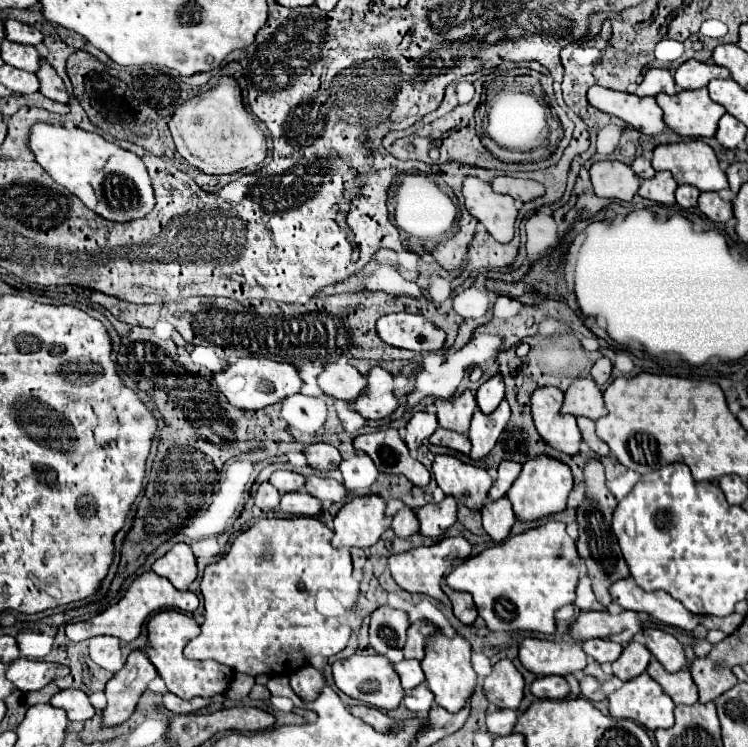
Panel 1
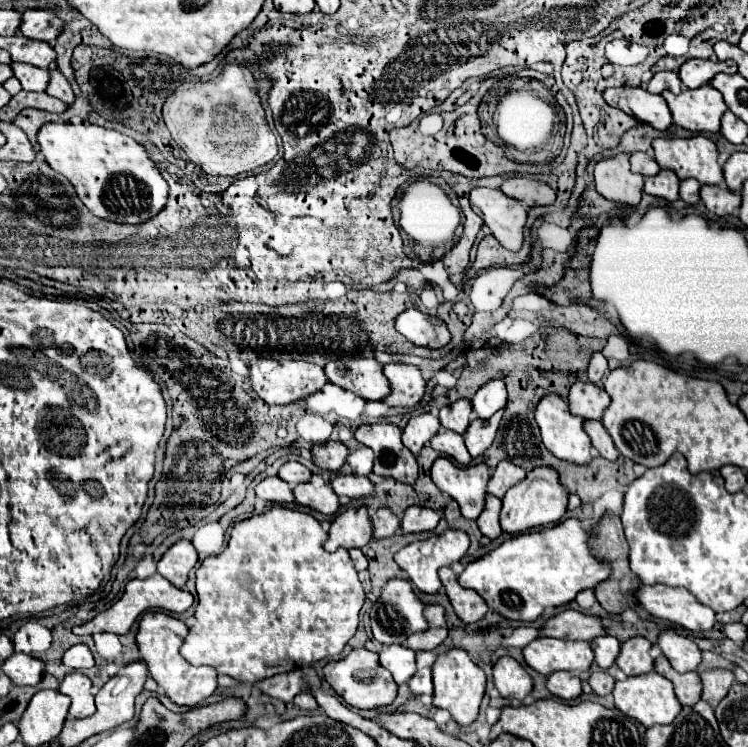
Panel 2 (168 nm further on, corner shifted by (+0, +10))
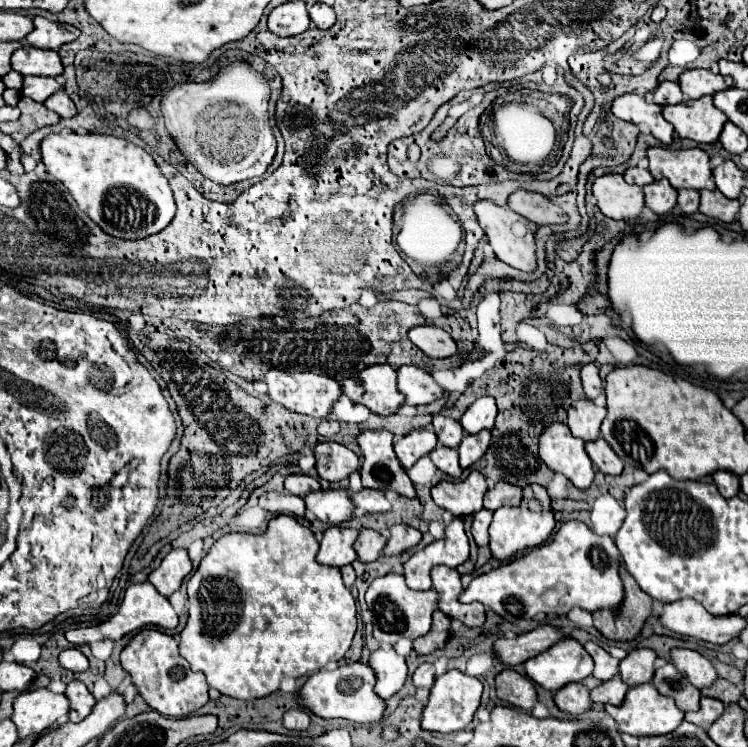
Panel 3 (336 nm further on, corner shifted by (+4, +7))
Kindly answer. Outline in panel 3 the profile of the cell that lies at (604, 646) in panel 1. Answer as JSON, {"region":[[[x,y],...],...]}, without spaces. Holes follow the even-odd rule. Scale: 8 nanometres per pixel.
{"region":[[[587,642],[585,644],[585,650],[589,652],[589,656],[593,658],[595,662],[595,670],[593,670],[593,676],[599,680],[599,682],[607,682],[611,680],[619,670],[619,660],[613,658],[609,652],[605,652],[601,646],[597,646],[595,642]]]}

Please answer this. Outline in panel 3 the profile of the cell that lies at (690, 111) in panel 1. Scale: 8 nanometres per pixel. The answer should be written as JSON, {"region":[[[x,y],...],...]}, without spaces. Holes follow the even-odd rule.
{"region":[[[711,96],[665,106],[663,116],[673,124],[675,132],[681,138],[689,138],[699,144],[715,144],[719,140],[723,124],[727,122],[727,116],[713,106]]]}

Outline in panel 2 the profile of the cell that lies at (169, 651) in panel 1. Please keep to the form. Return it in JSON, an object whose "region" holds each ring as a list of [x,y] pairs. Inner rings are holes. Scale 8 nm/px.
{"region":[[[149,611],[143,615],[139,623],[139,633],[137,633],[137,645],[141,659],[149,667],[149,675],[159,683],[159,687],[165,689],[167,697],[175,701],[177,705],[199,705],[203,699],[207,699],[215,689],[217,689],[217,673],[209,665],[195,667],[189,661],[185,661],[179,653],[179,647],[189,633],[189,627],[177,619],[171,617],[163,611]]]}

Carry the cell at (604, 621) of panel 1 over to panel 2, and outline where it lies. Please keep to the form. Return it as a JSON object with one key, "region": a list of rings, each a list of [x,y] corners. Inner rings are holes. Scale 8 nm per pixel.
{"region":[[[565,609],[563,613],[551,617],[541,629],[541,637],[557,637],[569,641],[591,641],[599,635],[605,635],[603,619],[575,609]]]}

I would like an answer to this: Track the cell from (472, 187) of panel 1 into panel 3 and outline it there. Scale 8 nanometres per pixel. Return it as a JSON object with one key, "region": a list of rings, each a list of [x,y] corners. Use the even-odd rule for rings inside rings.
{"region":[[[479,200],[475,204],[475,214],[479,218],[479,224],[481,228],[485,230],[487,238],[489,238],[489,244],[495,252],[495,256],[521,270],[521,272],[533,272],[537,268],[537,256],[535,256],[535,232],[537,232],[537,226],[531,224],[527,218],[515,214],[509,206],[497,206],[495,202],[491,200]]]}

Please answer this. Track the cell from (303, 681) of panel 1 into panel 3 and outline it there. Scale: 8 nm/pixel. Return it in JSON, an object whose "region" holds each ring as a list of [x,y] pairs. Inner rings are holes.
{"region":[[[295,708],[295,710],[289,710],[285,716],[283,716],[283,726],[287,730],[307,730],[309,728],[309,714],[301,708]]]}

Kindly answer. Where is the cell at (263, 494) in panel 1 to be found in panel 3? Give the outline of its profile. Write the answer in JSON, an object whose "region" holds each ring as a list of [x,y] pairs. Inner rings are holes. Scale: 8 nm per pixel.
{"region":[[[265,492],[259,498],[259,506],[271,514],[289,514],[295,518],[305,516],[305,504],[303,498],[293,494],[279,494],[279,492]]]}

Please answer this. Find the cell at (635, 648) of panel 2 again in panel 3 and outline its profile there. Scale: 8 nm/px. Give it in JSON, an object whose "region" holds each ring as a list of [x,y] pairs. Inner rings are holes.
{"region":[[[649,648],[631,650],[627,654],[627,658],[623,658],[621,664],[619,664],[621,680],[629,688],[635,688],[639,684],[651,682],[653,672],[655,672],[655,660],[657,660],[657,654],[653,650],[649,650]]]}

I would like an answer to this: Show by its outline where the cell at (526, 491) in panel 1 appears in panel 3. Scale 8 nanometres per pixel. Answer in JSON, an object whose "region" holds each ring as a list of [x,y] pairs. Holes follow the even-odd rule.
{"region":[[[531,484],[531,486],[527,486],[523,490],[523,502],[521,502],[519,508],[499,508],[495,512],[491,528],[489,528],[491,556],[501,560],[501,562],[507,562],[513,556],[521,554],[521,550],[531,550],[535,546],[541,546],[543,542],[547,542],[553,528],[555,528],[555,518],[553,518],[551,500],[549,500],[547,490],[543,486],[539,486],[539,484]],[[529,500],[537,500],[541,504],[541,510],[531,510]]]}

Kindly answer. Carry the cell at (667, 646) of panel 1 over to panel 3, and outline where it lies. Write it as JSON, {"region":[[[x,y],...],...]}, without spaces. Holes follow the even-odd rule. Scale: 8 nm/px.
{"region":[[[675,648],[671,650],[671,662],[699,690],[711,686],[717,680],[717,670],[713,668],[713,664],[695,650]]]}

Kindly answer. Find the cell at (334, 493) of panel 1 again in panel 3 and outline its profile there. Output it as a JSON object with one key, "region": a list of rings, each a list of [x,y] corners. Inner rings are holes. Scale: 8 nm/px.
{"region":[[[359,490],[357,494],[351,494],[351,500],[355,502],[355,506],[367,510],[367,512],[389,512],[391,510],[391,504],[389,500],[385,498],[383,492],[375,492],[375,490]]]}

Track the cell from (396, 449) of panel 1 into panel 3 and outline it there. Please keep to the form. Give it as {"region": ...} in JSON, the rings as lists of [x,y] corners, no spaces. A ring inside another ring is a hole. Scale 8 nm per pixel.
{"region":[[[365,430],[357,438],[363,450],[361,482],[371,490],[393,490],[415,498],[415,488],[393,452],[393,434],[387,430]]]}

